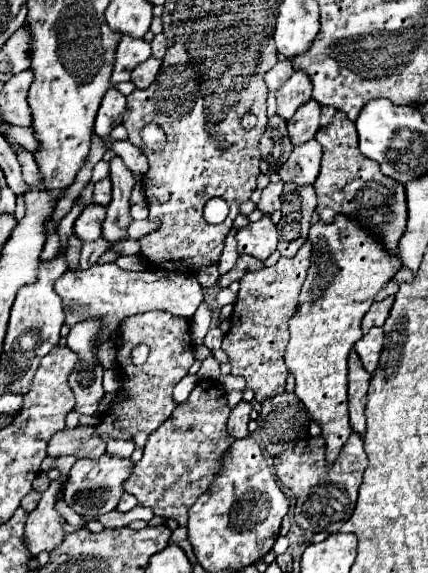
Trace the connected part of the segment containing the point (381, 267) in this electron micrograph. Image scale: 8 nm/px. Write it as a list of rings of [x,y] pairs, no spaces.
[[[337,216],[331,224],[313,224],[309,240],[313,244],[311,266],[297,312],[289,320],[291,338],[285,350],[285,366],[295,376],[295,396],[299,396],[309,416],[321,426],[321,436],[327,444],[327,464],[333,464],[353,432],[347,412],[347,356],[363,336],[361,320],[371,308],[375,294],[401,268],[401,260],[387,256],[373,236],[367,236],[345,216]]]

